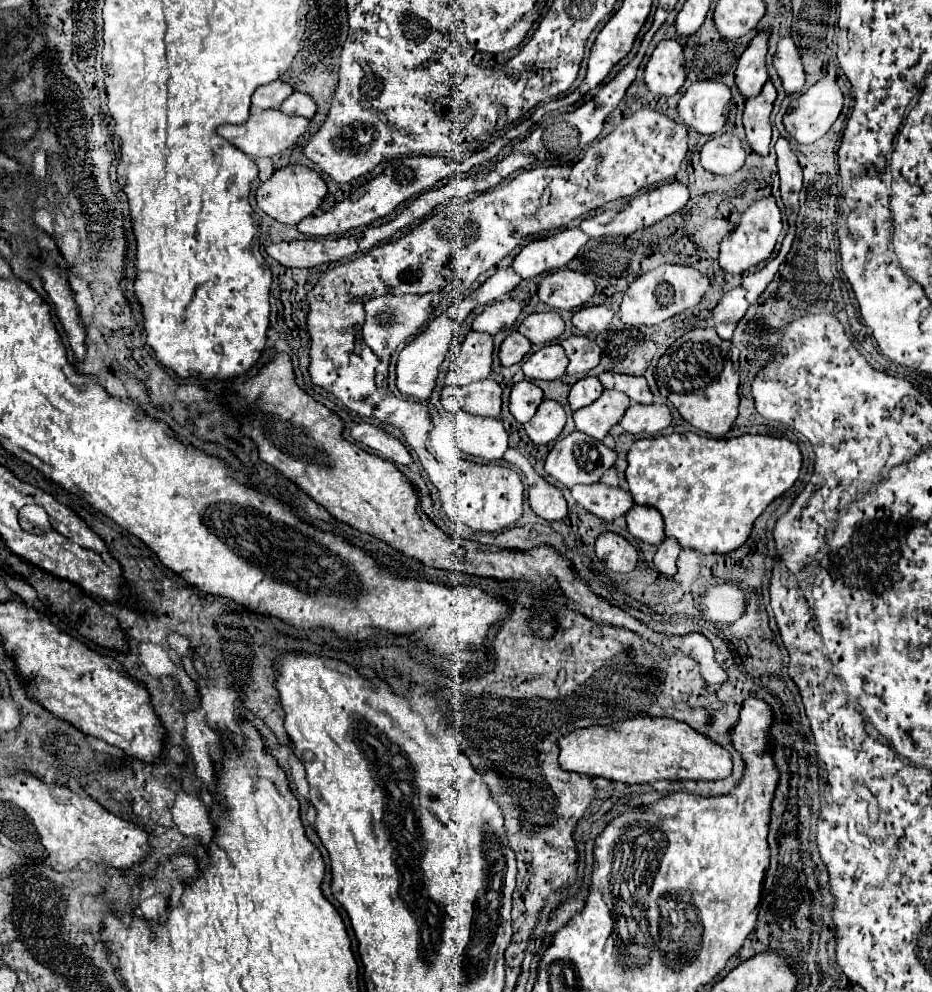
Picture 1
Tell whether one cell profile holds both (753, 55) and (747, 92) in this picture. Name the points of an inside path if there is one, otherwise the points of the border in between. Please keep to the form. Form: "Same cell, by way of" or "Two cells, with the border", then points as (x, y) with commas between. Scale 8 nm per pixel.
Same cell, by way of (742, 67)

